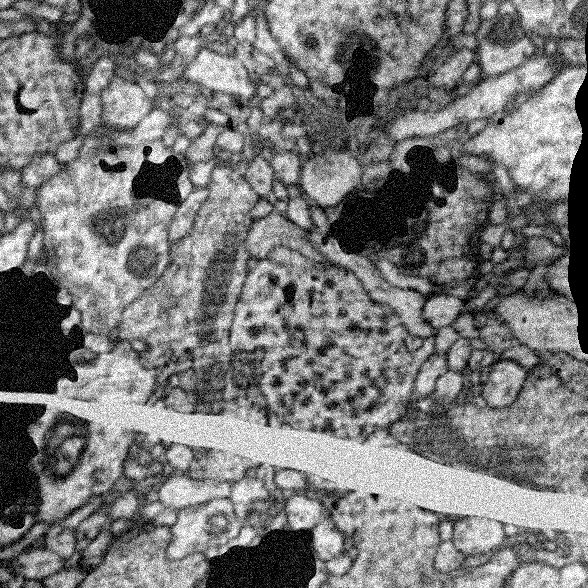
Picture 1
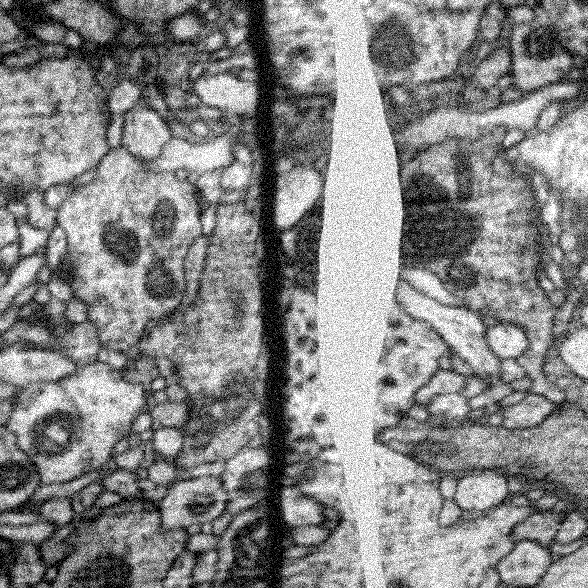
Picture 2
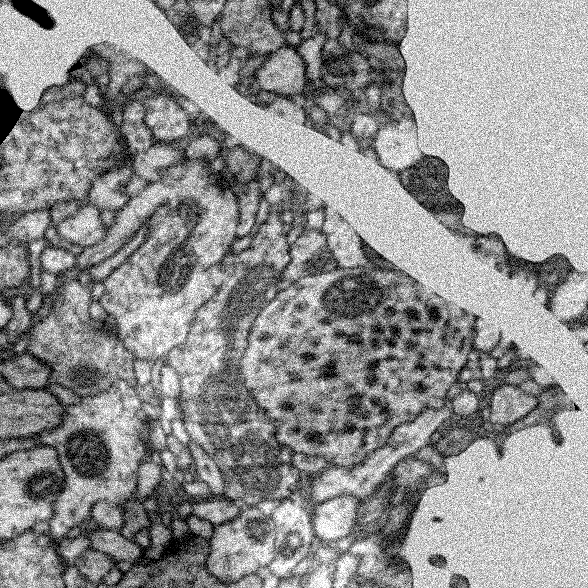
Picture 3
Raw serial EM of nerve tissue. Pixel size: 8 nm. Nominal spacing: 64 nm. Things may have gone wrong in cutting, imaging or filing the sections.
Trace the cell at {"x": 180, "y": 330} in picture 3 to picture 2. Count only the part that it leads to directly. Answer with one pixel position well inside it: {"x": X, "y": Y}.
{"x": 128, "y": 232}

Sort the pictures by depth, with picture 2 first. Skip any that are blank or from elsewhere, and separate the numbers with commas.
2, 1, 3

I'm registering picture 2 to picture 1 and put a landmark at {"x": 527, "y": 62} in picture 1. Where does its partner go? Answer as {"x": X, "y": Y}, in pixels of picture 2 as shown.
{"x": 566, "y": 78}

